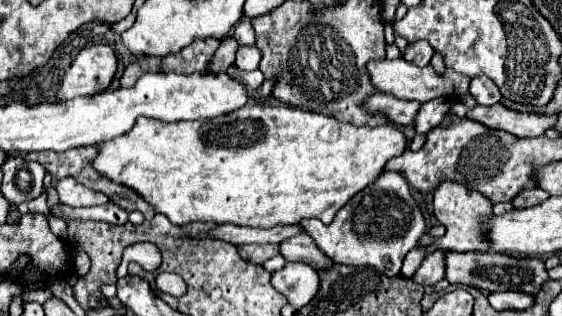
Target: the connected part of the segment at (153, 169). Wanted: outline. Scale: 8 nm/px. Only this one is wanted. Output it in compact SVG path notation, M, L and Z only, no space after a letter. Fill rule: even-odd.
M249 102L241 110L235 110L231 114L213 118L211 122L161 122L153 118L137 118L137 124L123 136L113 138L109 142L97 144L97 156L93 158L91 166L109 178L115 184L123 184L131 190L135 190L147 204L153 206L157 214L165 214L171 224L175 226L185 226L191 222L213 222L213 224L237 224L237 226L253 226L253 228L271 228L275 224L299 224L303 218L319 218L323 224L331 222L337 214L339 208L343 208L351 196L355 196L359 190L363 190L369 182L373 182L379 174L383 174L383 166L389 158L403 154L405 150L405 136L391 124L383 126L353 126L339 122L335 118L329 118L325 114L315 114L315 112L305 112L299 108L289 108L283 104L273 104L273 106L259 106Z

